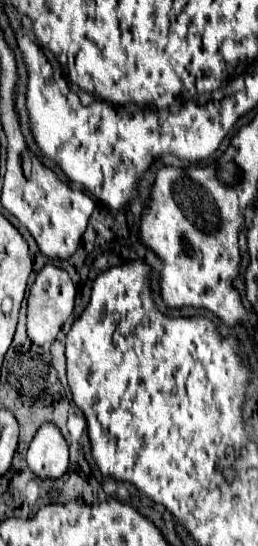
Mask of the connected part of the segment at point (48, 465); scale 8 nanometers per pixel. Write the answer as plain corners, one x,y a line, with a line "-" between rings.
44,423
38,429
28,449
28,467
40,479
60,479
66,475
70,467
68,443
56,425

